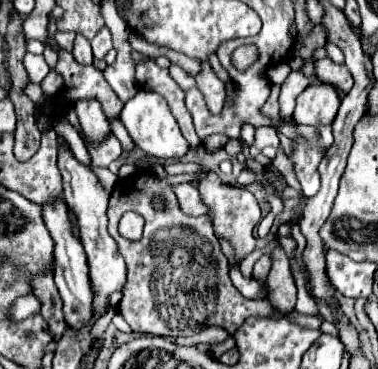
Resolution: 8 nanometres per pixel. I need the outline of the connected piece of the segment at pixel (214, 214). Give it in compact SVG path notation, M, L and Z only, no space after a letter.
M208 173L204 179L200 179L198 191L200 191L202 203L208 207L208 215L212 217L212 225L214 225L216 237L230 241L230 245L234 249L236 263L240 265L256 249L254 227L258 227L258 223L262 219L258 201L254 199L254 195L250 191L246 191L242 187L224 185L216 173Z

